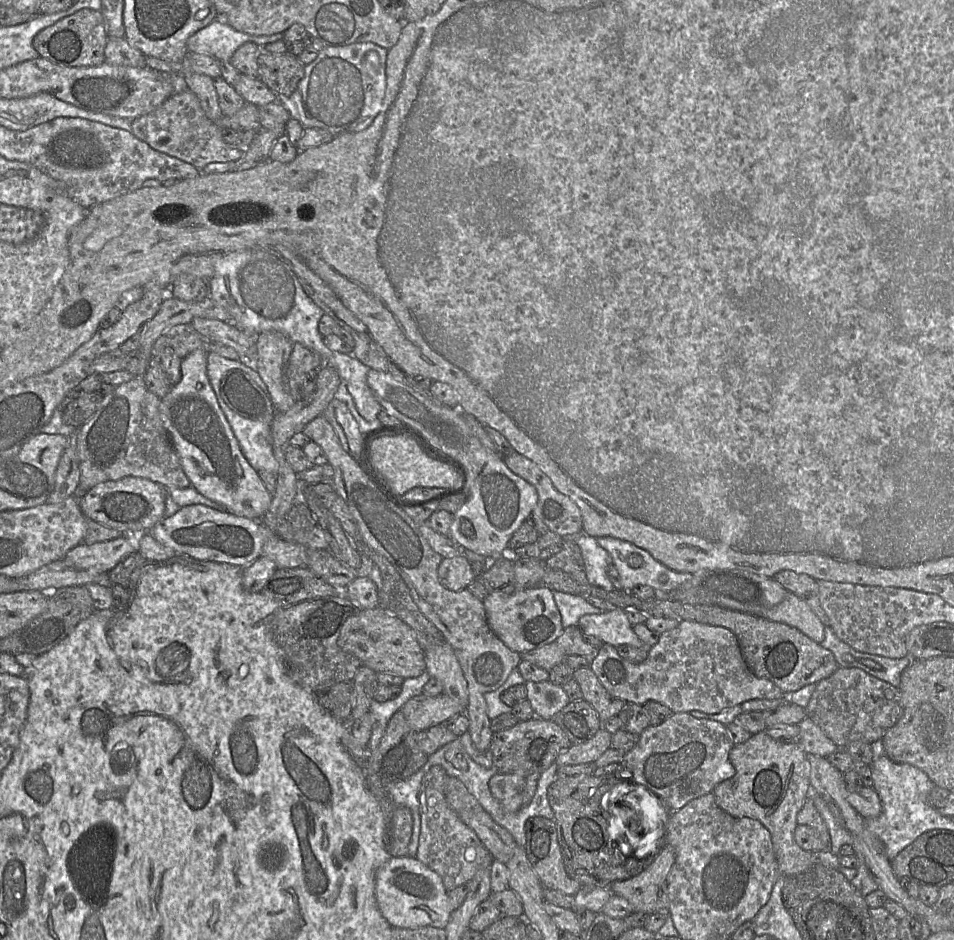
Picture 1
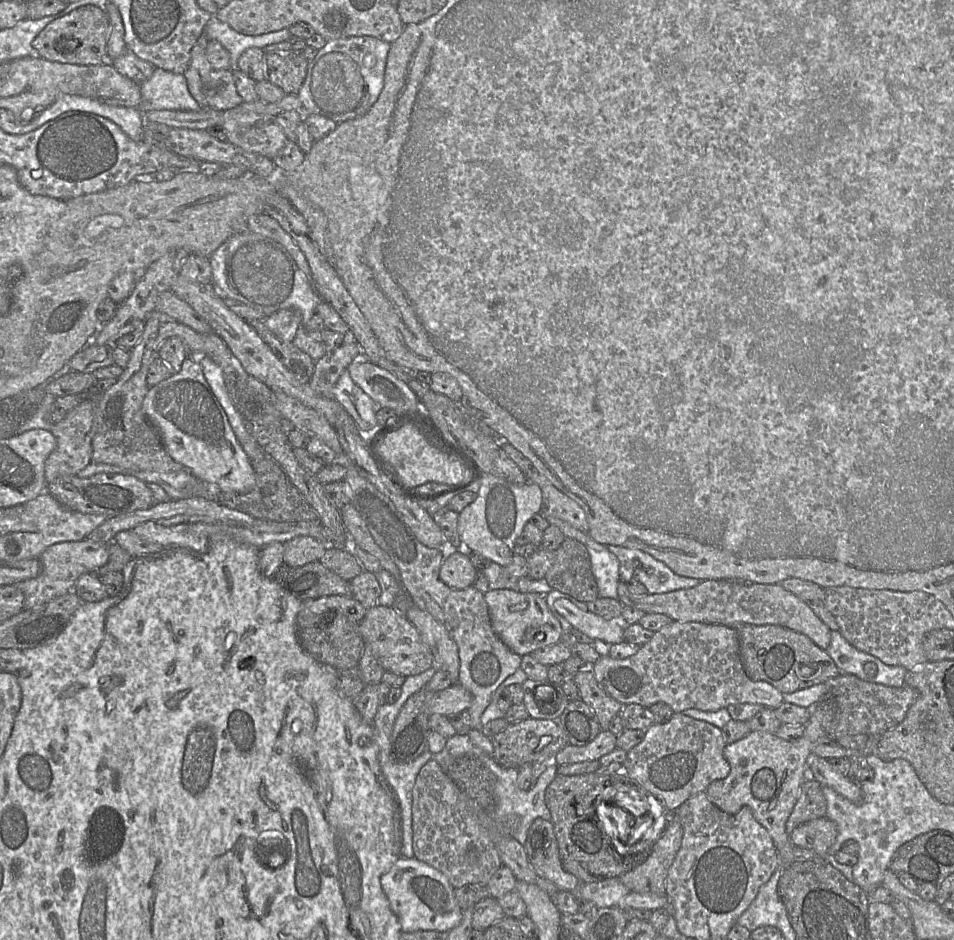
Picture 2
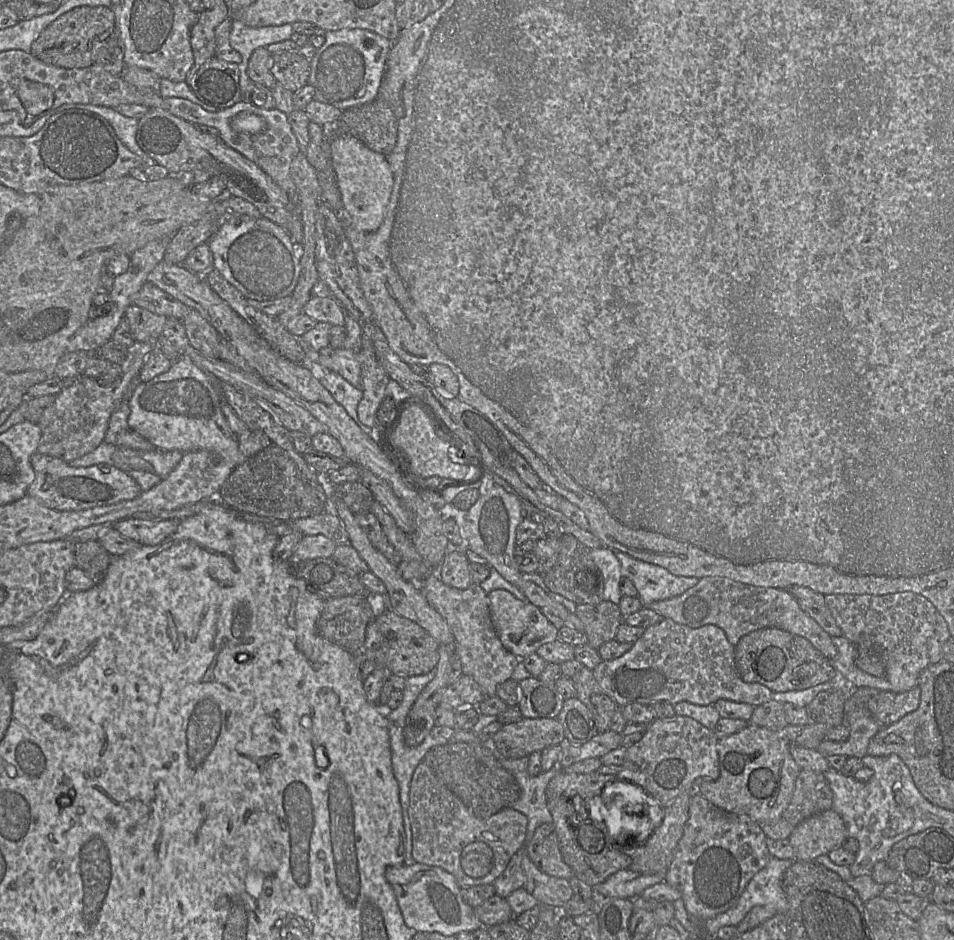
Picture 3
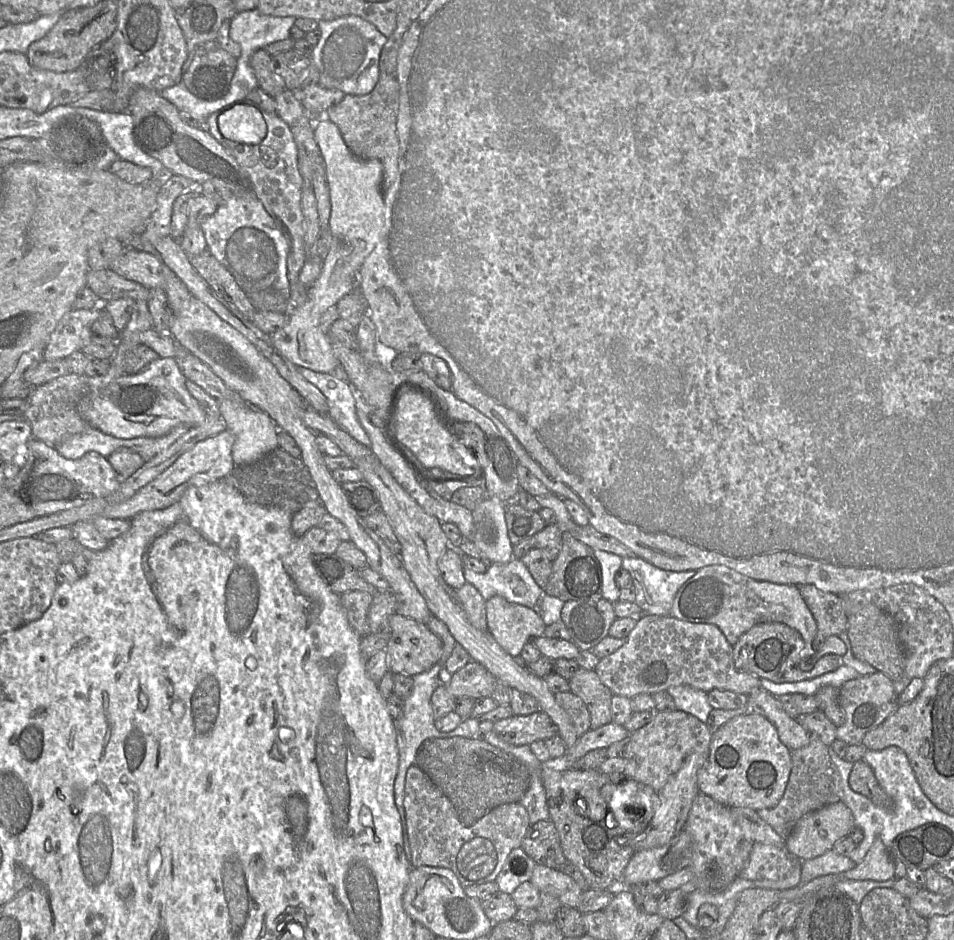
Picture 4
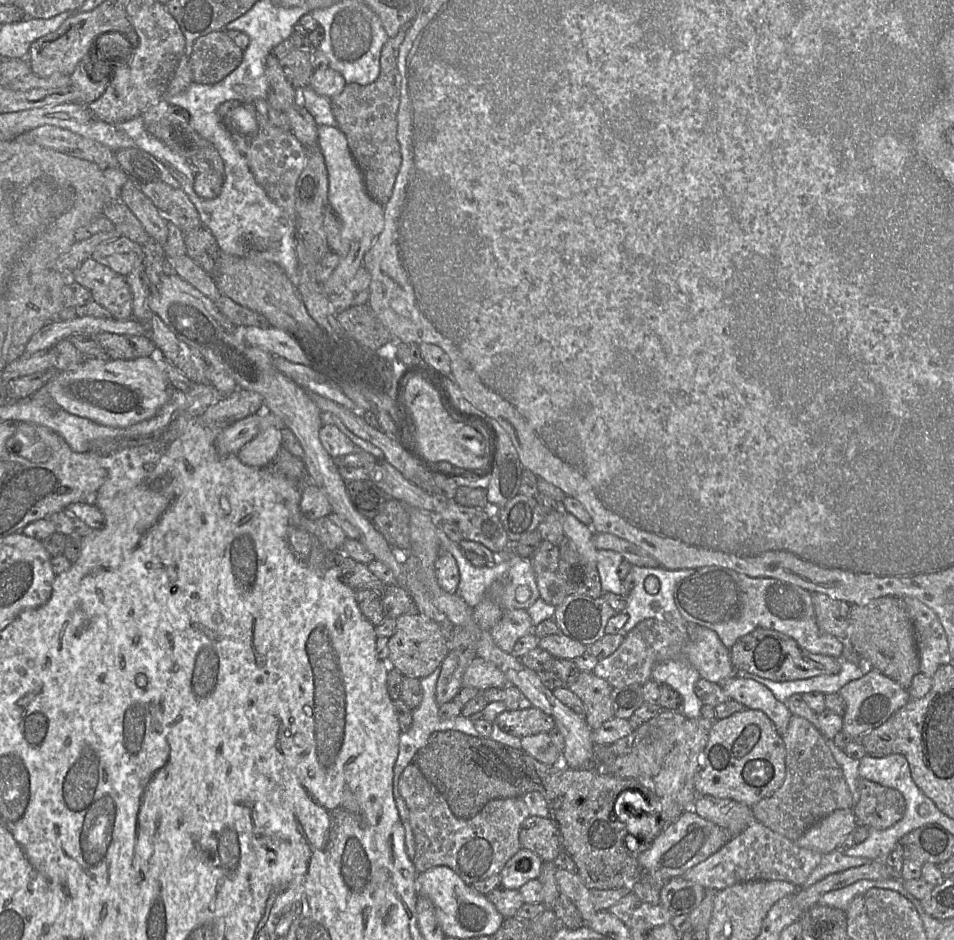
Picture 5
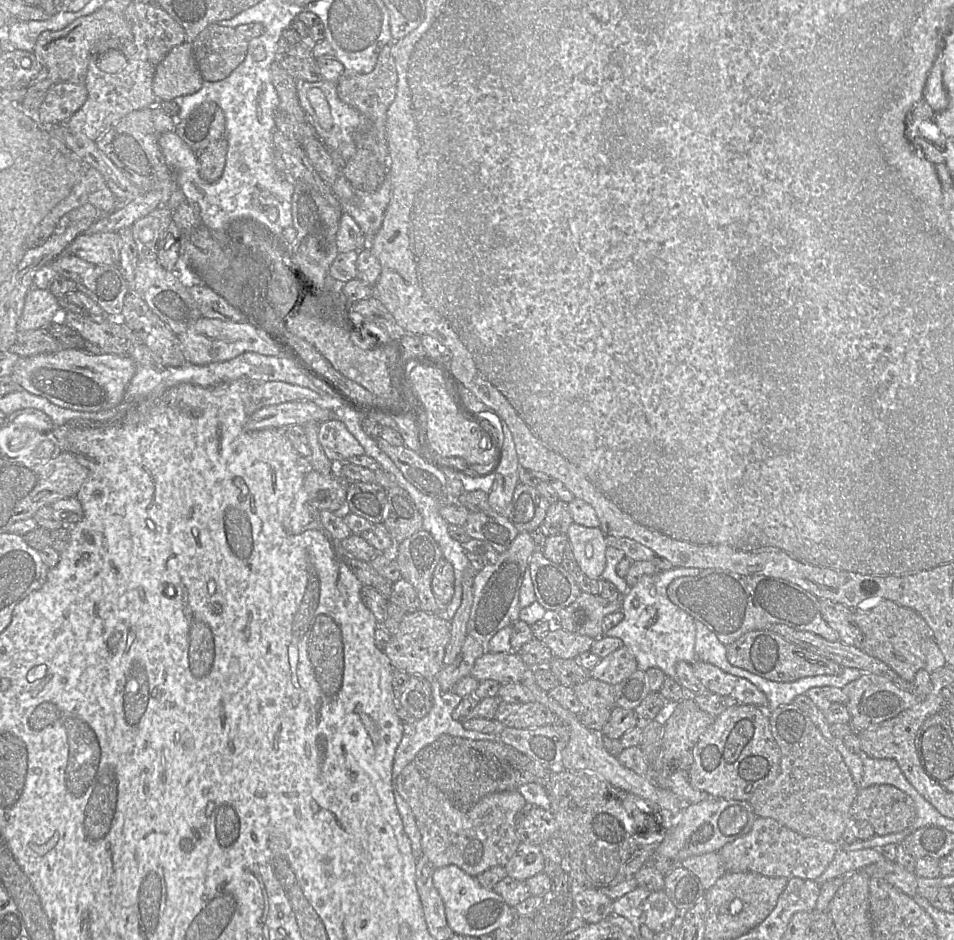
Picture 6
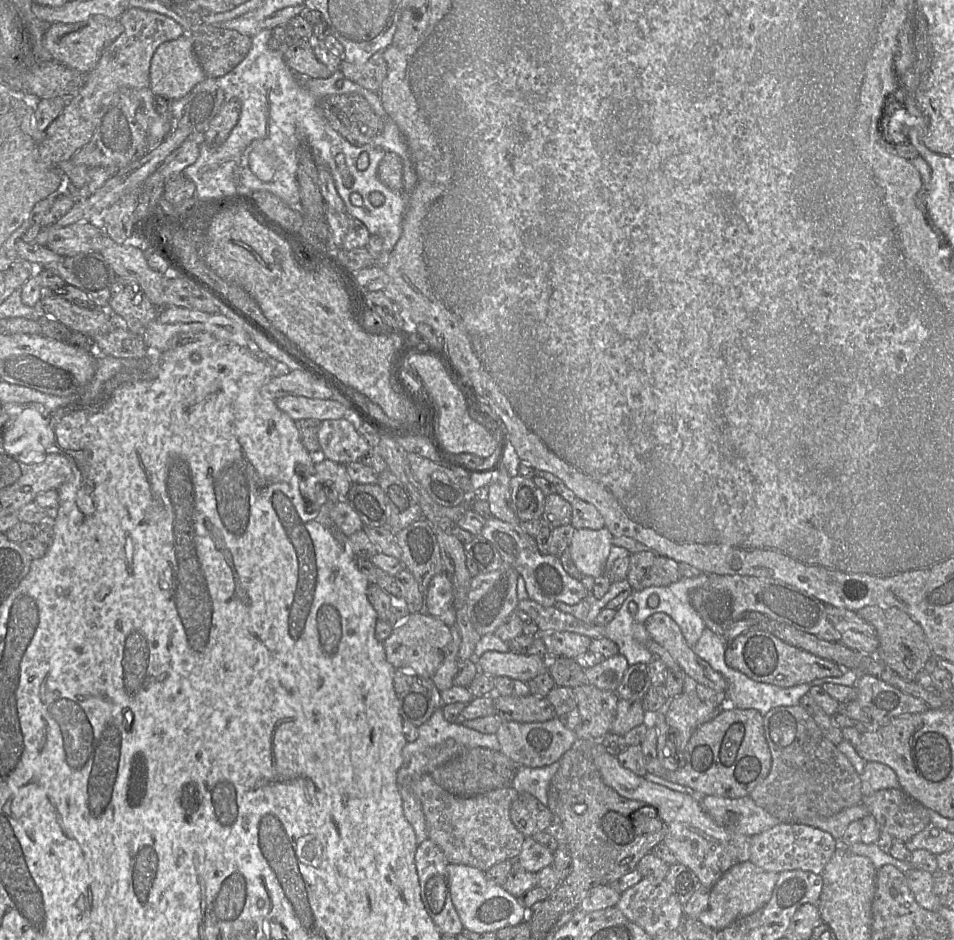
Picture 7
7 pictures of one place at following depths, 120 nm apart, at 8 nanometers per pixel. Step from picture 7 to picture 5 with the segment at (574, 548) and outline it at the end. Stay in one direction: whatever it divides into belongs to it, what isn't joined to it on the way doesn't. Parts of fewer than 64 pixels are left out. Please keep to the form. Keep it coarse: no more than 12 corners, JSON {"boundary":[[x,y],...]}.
{"boundary":[[563,512],[563,530],[588,565],[597,566],[592,528]]}

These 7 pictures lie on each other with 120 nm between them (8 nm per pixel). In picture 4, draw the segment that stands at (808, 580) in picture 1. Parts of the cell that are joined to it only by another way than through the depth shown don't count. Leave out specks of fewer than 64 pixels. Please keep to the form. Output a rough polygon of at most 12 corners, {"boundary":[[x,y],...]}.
{"boundary":[[814,585],[798,588],[817,623],[812,647],[846,632],[840,596]]}

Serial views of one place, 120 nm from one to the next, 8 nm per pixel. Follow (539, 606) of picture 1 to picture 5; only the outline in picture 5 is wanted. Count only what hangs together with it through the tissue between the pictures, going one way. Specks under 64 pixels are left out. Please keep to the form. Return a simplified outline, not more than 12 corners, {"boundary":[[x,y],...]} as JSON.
{"boundary":[[526,609],[504,610],[490,630],[496,645],[513,653],[533,631]]}

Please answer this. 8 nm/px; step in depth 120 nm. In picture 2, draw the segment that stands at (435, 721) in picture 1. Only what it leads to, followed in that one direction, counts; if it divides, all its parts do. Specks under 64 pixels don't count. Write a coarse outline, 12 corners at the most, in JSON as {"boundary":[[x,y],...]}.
{"boundary":[[459,683],[430,693],[429,716],[468,711],[470,692]]}

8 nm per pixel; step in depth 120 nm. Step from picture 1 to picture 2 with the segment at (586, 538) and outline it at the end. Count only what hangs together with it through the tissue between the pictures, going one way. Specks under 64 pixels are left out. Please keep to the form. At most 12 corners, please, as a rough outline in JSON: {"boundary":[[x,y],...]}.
{"boundary":[[591,537],[590,556],[599,597],[617,599],[618,558]]}

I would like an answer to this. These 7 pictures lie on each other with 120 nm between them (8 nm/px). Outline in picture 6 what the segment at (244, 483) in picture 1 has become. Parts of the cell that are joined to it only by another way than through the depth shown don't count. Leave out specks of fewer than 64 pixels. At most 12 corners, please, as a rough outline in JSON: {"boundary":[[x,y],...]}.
{"boundary":[[78,348],[20,357],[26,391],[81,412],[125,401],[137,364]]}

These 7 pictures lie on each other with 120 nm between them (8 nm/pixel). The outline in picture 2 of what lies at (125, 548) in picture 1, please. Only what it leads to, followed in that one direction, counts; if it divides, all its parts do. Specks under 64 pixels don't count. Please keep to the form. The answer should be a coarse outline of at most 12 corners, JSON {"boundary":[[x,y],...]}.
{"boundary":[[87,539],[49,546],[40,575],[13,585],[32,610],[96,574],[108,544]]}

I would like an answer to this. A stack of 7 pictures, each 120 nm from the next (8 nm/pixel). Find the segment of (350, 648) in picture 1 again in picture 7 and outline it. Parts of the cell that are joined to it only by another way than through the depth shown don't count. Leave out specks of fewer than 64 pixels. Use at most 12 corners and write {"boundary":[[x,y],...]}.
{"boundary":[[411,613],[383,641],[397,670],[432,678],[444,660],[450,627]]}

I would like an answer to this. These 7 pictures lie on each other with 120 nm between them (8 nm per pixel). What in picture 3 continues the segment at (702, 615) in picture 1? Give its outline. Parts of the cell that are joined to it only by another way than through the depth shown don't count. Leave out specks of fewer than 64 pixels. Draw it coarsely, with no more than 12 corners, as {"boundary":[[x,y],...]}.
{"boundary":[[766,627],[735,646],[740,677],[804,690],[836,670],[806,638]]}

